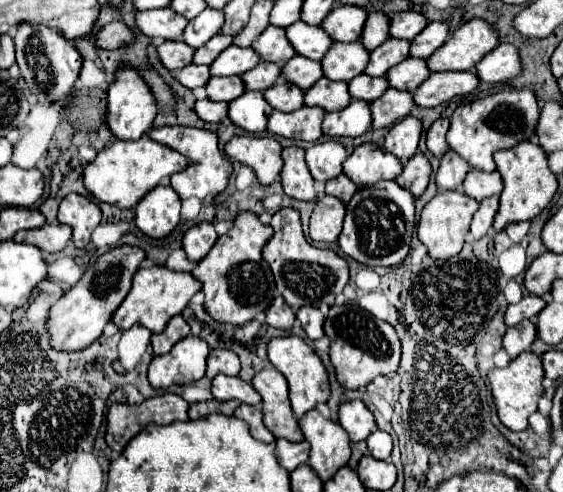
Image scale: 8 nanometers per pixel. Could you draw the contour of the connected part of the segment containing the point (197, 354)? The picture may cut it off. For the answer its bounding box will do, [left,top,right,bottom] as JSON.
[149,336,209,388]

